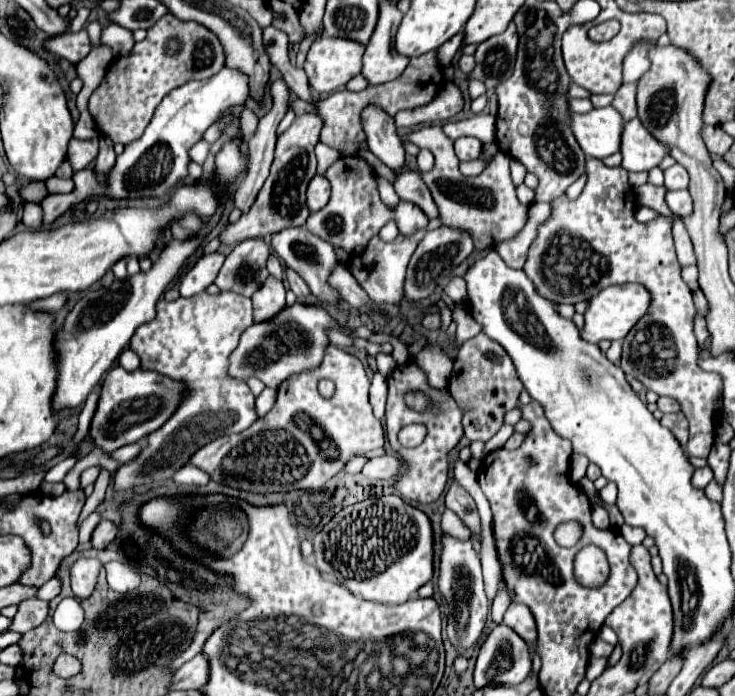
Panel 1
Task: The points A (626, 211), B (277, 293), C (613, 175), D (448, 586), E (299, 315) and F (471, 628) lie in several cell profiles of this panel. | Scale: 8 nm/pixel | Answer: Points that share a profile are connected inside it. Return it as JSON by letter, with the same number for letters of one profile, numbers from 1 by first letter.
{"A":1,"B":2,"C":1,"D":3,"E":4,"F":3}

